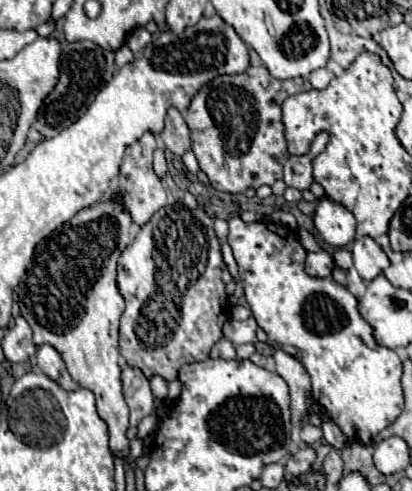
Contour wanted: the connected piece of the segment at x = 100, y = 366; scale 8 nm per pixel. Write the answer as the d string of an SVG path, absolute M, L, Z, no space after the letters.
M112 202L80 210L38 244L26 276L16 288L22 318L34 332L34 344L54 346L66 362L72 380L94 392L98 416L108 424L110 450L124 460L128 458L130 440L126 438L128 406L120 380L118 320L124 312L124 298L116 286L116 262L122 246L130 240L130 226L128 212Z

